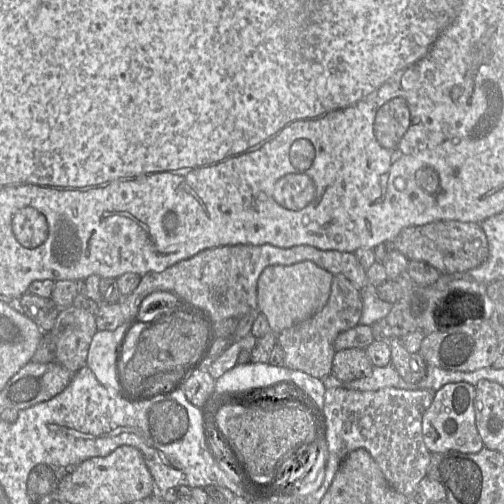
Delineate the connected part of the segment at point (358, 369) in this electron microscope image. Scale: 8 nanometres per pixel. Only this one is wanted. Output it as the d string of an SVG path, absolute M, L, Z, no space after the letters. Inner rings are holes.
M348 348L335 353L332 374L341 381L349 382L369 377L374 368L363 348Z

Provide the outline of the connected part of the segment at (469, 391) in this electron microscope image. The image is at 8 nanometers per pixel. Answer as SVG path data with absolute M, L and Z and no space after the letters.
M467 382L448 383L434 393L433 401L422 418L423 441L431 453L450 450L456 450L461 453L477 453L484 447L475 424L475 395L475 386Z

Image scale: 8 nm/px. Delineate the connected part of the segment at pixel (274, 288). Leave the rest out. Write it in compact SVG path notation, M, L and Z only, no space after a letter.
M312 261L268 266L258 279L258 311L265 315L271 331L278 335L284 329L309 319L326 305L332 279L333 274Z

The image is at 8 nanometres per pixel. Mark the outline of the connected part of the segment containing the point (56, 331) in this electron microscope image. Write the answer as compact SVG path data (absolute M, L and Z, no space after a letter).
M70 306L61 310L49 332L56 344L55 361L72 372L86 366L89 347L98 331L95 315Z

